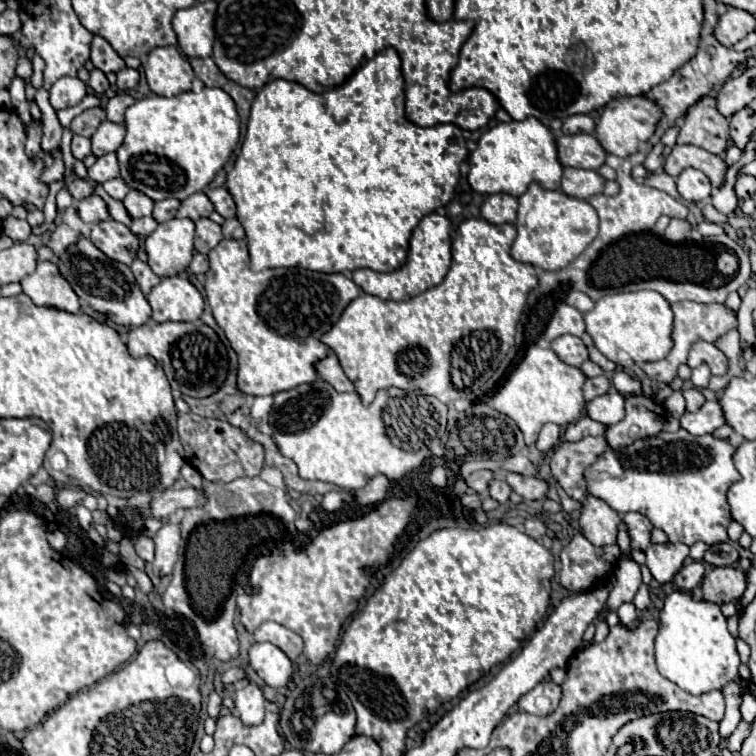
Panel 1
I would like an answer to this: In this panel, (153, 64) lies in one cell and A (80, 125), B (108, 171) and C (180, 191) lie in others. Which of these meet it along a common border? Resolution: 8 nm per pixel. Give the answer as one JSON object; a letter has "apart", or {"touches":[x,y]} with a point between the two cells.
{"A":"apart","B":"apart","C":{"touches":[171,95]}}

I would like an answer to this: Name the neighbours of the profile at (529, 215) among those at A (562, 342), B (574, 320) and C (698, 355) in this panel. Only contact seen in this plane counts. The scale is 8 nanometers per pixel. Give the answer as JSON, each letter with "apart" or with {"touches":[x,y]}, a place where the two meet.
{"A":"apart","B":"apart","C":"apart"}

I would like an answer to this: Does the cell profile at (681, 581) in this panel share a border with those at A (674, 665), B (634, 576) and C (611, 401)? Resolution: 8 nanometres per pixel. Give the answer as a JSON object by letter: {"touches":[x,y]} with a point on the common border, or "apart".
{"A":{"touches":[682,590]},"B":"apart","C":"apart"}

